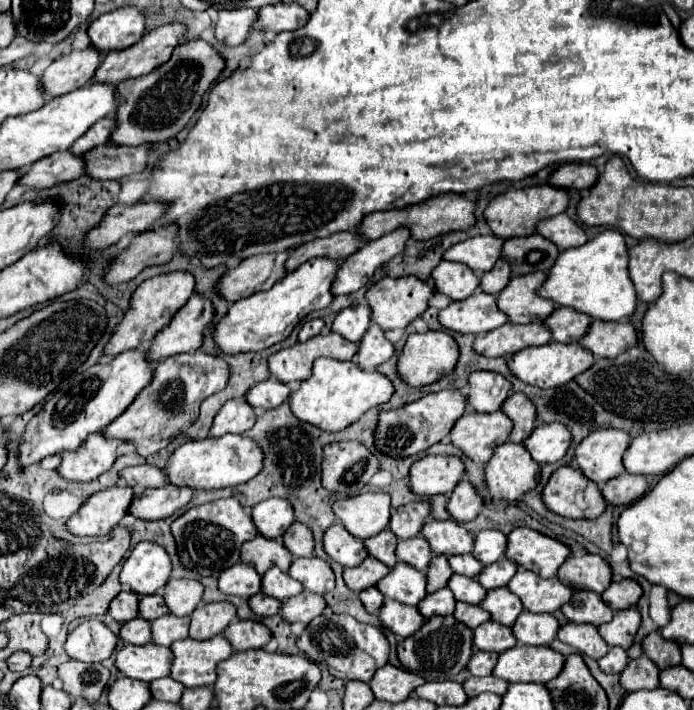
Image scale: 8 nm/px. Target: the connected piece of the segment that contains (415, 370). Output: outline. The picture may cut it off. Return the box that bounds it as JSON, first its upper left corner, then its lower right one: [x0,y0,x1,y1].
[396,332,458,388]

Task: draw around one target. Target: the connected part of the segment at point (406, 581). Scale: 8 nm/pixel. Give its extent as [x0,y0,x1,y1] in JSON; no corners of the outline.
[376,562,426,606]

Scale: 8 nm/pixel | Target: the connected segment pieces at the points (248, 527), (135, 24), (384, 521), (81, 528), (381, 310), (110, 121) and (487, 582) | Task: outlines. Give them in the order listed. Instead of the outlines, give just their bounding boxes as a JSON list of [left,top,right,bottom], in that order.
[[170,498,258,576],[88,6,144,52],[332,492,390,540],[66,486,132,536],[366,276,434,330],[70,116,116,156],[476,556,518,590]]

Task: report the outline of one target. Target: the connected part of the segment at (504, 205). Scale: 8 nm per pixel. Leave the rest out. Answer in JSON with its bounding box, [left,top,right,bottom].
[484,186,568,240]

